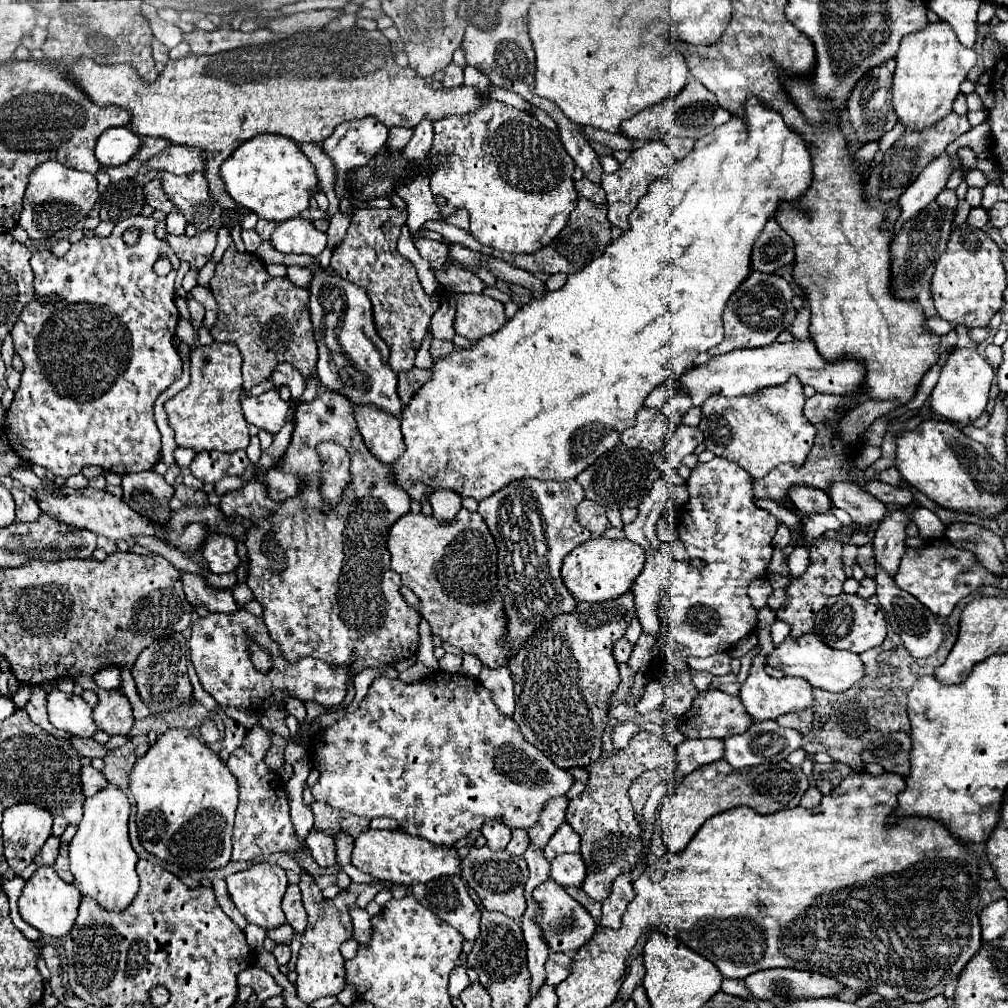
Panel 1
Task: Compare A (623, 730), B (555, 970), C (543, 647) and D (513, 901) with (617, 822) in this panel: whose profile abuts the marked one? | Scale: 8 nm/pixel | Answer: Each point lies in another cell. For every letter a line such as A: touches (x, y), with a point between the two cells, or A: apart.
A: touches (630, 738)
B: apart
C: touches (595, 761)
D: apart

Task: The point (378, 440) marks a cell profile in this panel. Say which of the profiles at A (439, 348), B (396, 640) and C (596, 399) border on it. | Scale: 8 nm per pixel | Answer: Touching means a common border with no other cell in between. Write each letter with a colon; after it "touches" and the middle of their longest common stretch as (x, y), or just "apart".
A: apart
B: touches (363, 441)
C: touches (403, 442)

